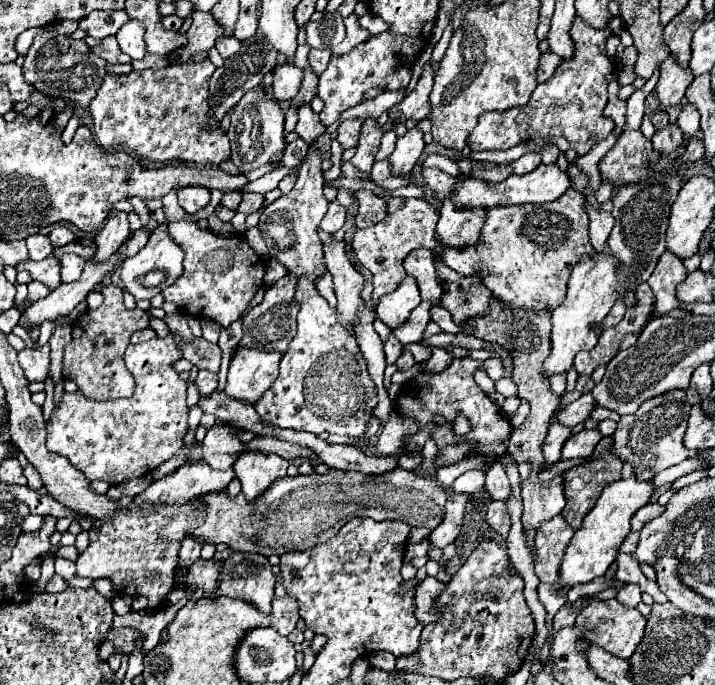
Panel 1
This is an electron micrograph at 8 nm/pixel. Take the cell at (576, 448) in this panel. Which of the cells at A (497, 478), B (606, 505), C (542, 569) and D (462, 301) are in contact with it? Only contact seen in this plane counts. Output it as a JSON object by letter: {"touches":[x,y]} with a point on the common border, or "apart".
{"A":"apart","B":"apart","C":"apart","D":"apart"}

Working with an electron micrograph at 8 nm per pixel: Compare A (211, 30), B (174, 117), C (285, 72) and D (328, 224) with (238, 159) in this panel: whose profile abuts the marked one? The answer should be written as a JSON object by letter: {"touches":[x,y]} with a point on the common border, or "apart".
{"A":"apart","B":{"touches":[229,145]},"C":{"touches":[275,98]},"D":"apart"}

